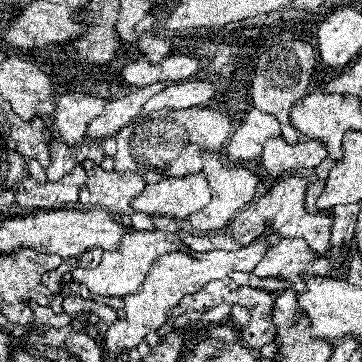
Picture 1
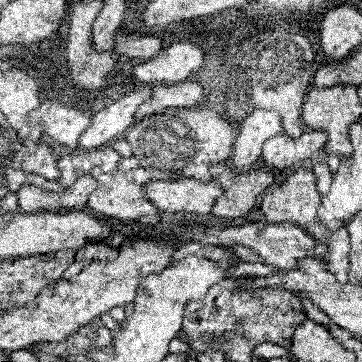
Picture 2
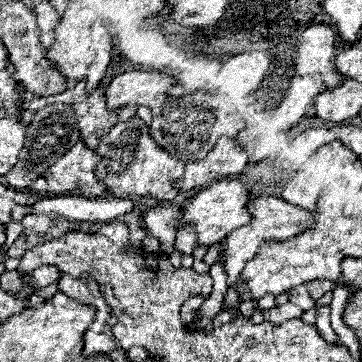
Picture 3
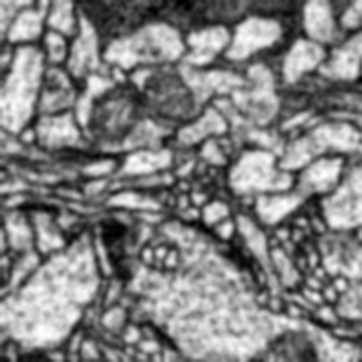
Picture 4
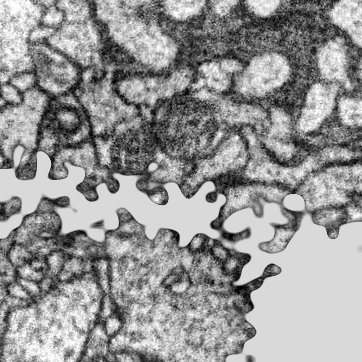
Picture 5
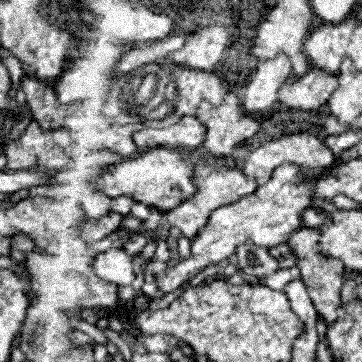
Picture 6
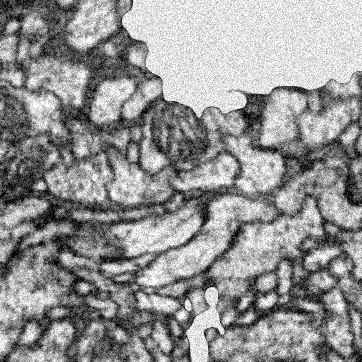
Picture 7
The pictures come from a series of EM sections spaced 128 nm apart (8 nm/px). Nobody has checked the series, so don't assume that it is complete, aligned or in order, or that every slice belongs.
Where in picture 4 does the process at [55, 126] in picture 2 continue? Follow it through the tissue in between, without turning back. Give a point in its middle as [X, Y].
[155, 43]

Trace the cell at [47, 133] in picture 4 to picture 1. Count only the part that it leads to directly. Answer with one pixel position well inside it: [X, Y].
[26, 194]

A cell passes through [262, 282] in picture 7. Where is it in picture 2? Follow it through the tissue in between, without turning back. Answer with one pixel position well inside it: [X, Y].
[228, 320]

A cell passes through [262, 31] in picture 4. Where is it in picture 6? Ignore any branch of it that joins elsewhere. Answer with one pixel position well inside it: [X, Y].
[203, 51]

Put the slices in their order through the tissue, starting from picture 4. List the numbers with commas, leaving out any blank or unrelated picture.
4, 5, 3, 6, 7, 1, 2

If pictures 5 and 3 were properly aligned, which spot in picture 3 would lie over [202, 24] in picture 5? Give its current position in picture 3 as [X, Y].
[188, 20]

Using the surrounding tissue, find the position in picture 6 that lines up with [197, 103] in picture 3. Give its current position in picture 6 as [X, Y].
[162, 68]

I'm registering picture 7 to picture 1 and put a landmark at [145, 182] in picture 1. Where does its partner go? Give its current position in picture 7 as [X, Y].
[179, 178]

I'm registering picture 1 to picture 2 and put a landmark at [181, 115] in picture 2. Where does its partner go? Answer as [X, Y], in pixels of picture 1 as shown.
[172, 117]

